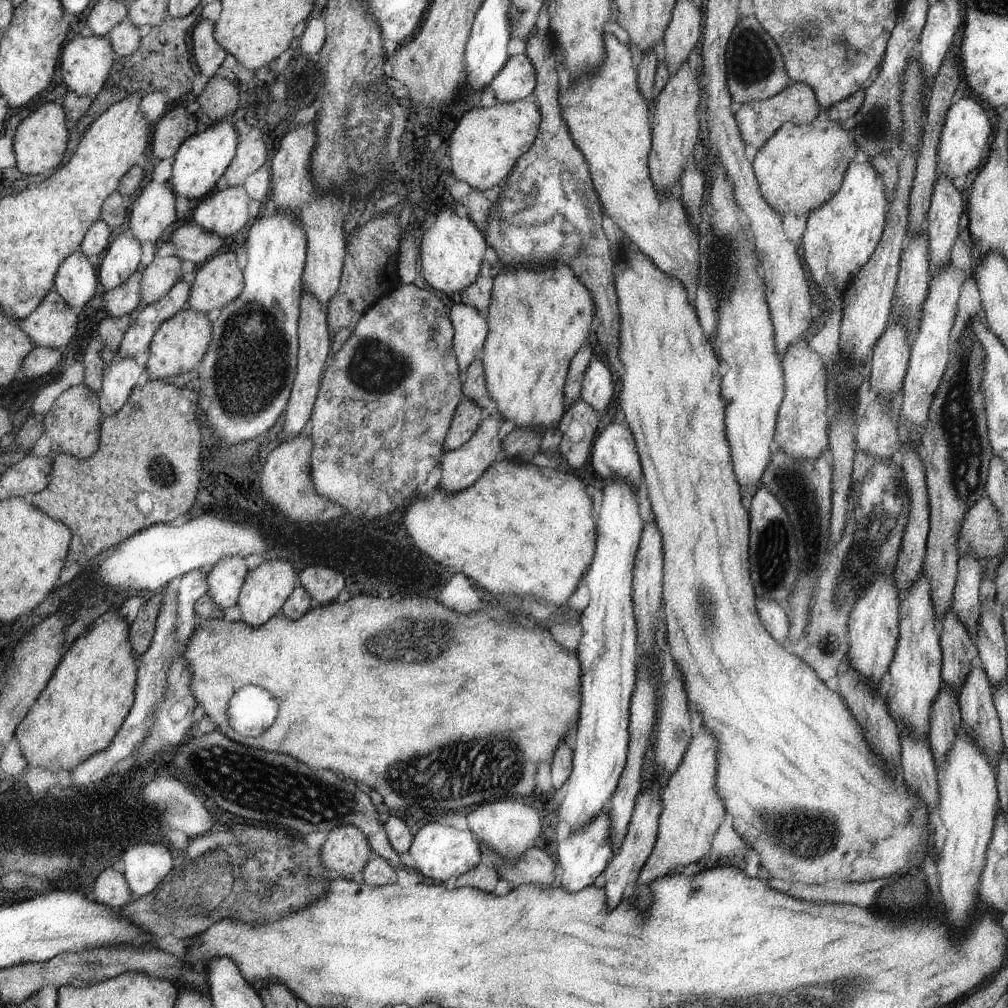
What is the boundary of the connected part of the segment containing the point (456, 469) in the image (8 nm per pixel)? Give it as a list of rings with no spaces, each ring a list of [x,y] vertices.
[[[500,414],[490,415],[466,444],[456,450],[448,451],[444,456],[442,477],[437,487],[452,494],[460,492],[463,488],[473,485],[484,472],[489,470],[495,460],[503,459],[505,457],[503,439],[498,434],[503,421],[505,420]]]

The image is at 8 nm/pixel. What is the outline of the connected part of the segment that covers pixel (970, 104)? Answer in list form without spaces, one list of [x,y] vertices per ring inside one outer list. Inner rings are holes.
[[[974,97],[962,98],[948,109],[939,140],[937,157],[937,173],[954,180],[958,176],[966,176],[982,164],[982,152],[988,146],[988,138],[992,135],[992,124],[980,102]]]

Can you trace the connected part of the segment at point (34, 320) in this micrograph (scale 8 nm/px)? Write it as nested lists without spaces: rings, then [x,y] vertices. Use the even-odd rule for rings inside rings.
[[[55,290],[48,292],[43,302],[26,319],[18,321],[20,328],[38,346],[61,351],[62,346],[68,346],[74,338],[78,324],[76,314]]]

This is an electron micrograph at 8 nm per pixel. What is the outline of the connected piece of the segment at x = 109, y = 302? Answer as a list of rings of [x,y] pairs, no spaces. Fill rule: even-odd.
[[[140,267],[122,286],[106,291],[104,294],[104,306],[108,315],[121,317],[130,314],[141,302],[141,278],[143,270]]]

